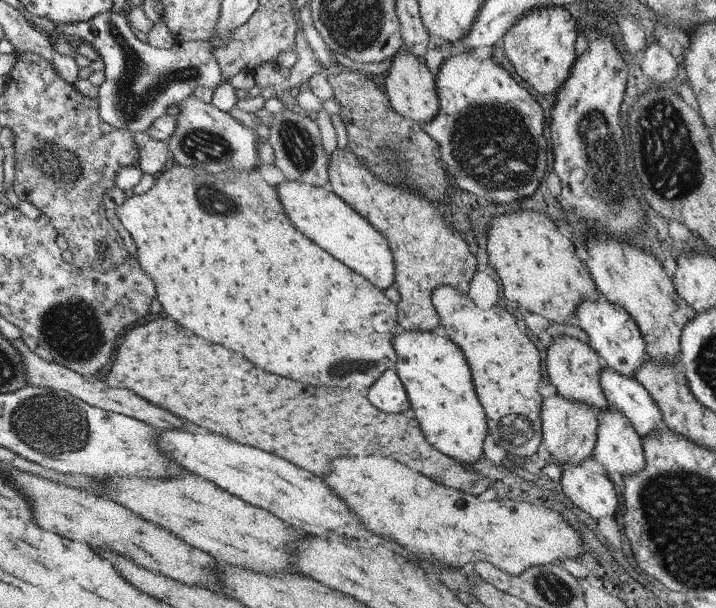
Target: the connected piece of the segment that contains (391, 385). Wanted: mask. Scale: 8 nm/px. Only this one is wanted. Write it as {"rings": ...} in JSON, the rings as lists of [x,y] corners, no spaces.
{"rings":[[[393,369],[385,370],[364,393],[369,404],[383,413],[401,414],[410,408]]]}

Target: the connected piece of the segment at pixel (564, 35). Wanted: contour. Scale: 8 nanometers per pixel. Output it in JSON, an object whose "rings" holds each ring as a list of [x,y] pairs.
{"rings":[[[547,6],[529,10],[503,34],[502,49],[515,73],[539,94],[550,100],[567,80],[575,62],[575,40],[579,36],[572,10]]]}

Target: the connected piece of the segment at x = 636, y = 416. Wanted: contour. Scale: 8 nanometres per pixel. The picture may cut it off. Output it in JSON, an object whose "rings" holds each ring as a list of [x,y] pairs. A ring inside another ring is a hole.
{"rings":[[[602,368],[599,372],[599,386],[607,403],[629,420],[631,428],[637,432],[640,439],[657,430],[655,424],[661,421],[663,416],[639,382]]]}

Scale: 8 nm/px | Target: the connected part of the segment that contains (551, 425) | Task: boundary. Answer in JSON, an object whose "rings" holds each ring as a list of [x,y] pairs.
{"rings":[[[557,394],[543,399],[540,423],[542,441],[545,450],[557,460],[558,466],[577,466],[592,457],[597,440],[597,426],[596,413],[587,404],[571,402]]]}

